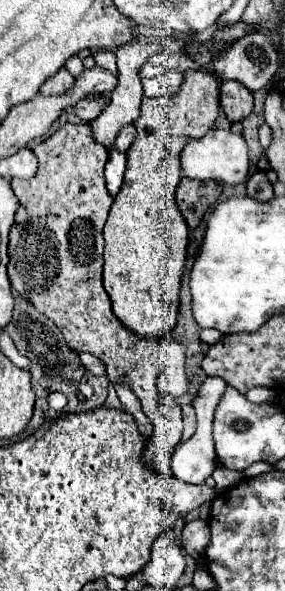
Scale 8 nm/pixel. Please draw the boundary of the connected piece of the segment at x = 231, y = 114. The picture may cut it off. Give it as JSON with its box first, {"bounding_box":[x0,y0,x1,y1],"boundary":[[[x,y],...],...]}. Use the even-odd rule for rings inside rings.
{"bounding_box":[220,80,254,122],"boundary":[[[224,80],[220,86],[220,106],[224,108],[230,122],[240,122],[250,116],[254,108],[254,98],[252,92],[246,90],[246,86],[242,86],[240,82]]]}

